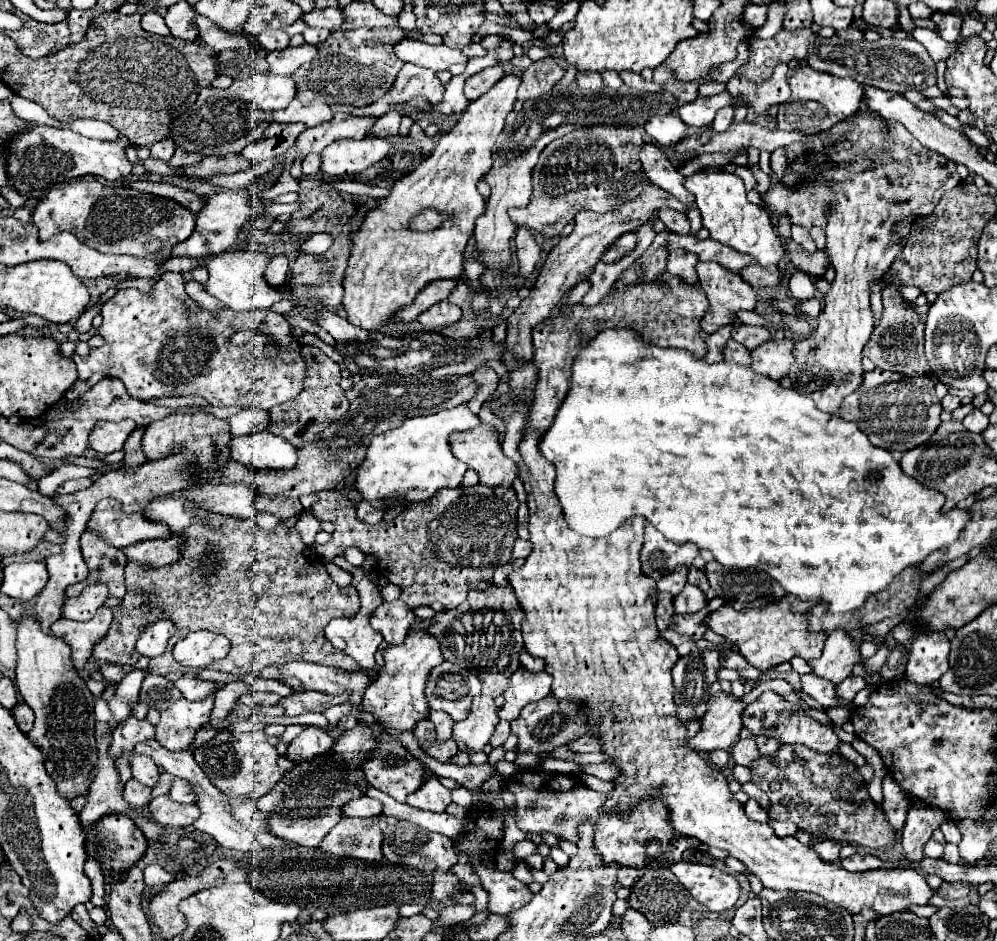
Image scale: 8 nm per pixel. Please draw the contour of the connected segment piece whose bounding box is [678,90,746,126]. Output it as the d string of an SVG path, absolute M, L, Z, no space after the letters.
M724 90L720 94L700 96L694 102L684 104L682 108L678 108L678 116L688 126L710 126L714 116L718 114L718 110L724 108L724 106L730 106L730 104L746 106L746 100L744 98L734 98L732 94L728 94L728 90Z

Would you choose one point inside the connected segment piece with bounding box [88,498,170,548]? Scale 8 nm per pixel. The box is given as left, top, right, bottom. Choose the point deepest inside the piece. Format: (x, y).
(119, 529)

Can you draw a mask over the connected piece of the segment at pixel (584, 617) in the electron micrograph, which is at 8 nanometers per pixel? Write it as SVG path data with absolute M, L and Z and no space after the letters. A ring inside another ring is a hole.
M574 304L570 306L570 314L554 314L550 316L546 322L542 322L538 328L534 328L534 364L538 366L540 374L538 374L538 384L536 384L536 390L534 390L534 400L532 400L532 410L530 410L530 416L528 416L528 430L524 432L524 440L520 442L520 454L522 454L522 464L520 464L520 478L524 482L524 488L528 492L528 508L530 508L530 524L528 524L528 530L530 530L530 542L534 544L534 550L532 554L526 558L524 566L522 568L516 568L512 574L510 574L510 586L514 588L516 596L518 596L518 602L522 604L522 610L526 614L526 618L522 620L522 634L524 634L524 642L526 642L526 650L532 654L532 656L540 656L544 658L546 662L546 672L552 674L554 682L552 682L552 694L556 698L578 698L584 706L586 706L586 712L588 712L588 722L590 724L598 724L598 736L604 740L604 754L608 754L612 760L614 760L614 766L618 766L622 770L622 776L614 780L616 788L614 792L606 794L608 800L606 800L606 808L608 810L620 810L620 812L630 812L632 810L632 802L638 802L638 798L642 796L652 796L656 792L660 792L664 796L664 804L666 808L670 810L670 822L674 826L674 830L678 834L684 834L684 836L694 836L698 838L700 842L708 844L708 846L716 846L716 848L724 848L728 850L734 858L738 858L740 862L744 862L744 866L754 872L762 884L766 888L774 888L774 890L788 890L788 892L798 892L798 890L804 890L804 892L814 892L814 894L820 894L822 898L826 898L828 902L832 904L838 904L842 908L846 908L848 912L856 914L864 908L872 908L876 910L878 914L892 914L892 912L898 912L898 910L906 910L914 904L926 904L930 900L930 896L934 894L934 890L926 884L924 876L918 874L916 870L910 870L910 868L894 868L894 870L886 870L886 868L880 868L880 870L870 870L870 872L860 872L860 874L854 874L854 872L848 872L844 870L840 864L830 864L830 862L824 862L810 846L804 846L802 842L798 842L796 838L780 838L780 836L774 836L774 830L770 828L770 824L760 824L760 822L752 822L746 814L744 814L744 808L742 804L734 798L734 794L730 792L728 788L728 778L722 770L716 770L708 760L706 756L698 754L698 752L690 752L690 748L686 748L686 744L682 744L682 740L690 740L690 736L698 734L698 718L690 720L690 722L682 722L678 716L676 716L676 702L674 702L674 682L672 682L672 666L678 662L678 652L676 652L676 646L670 644L668 640L664 640L656 628L656 620L654 620L654 604L656 604L656 582L648 576L642 574L640 570L640 550L642 550L642 544L644 544L644 518L642 516L634 516L630 518L626 524L622 524L616 532L612 532L610 536L606 538L584 538L584 536L578 536L576 532L572 532L564 520L564 512L560 508L560 502L554 494L554 478L556 478L556 470L554 470L554 464L550 464L548 460L544 460L538 452L538 440L540 436L546 432L546 428L550 428L552 420L554 420L554 414L558 410L558 406L562 404L568 388L570 388L570 368L572 368L572 362L576 360L578 356L578 348L582 348L590 338L592 338L592 306L582 306L582 304Z

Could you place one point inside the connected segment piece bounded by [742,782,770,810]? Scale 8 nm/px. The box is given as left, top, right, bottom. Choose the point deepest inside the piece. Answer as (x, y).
(752, 790)

